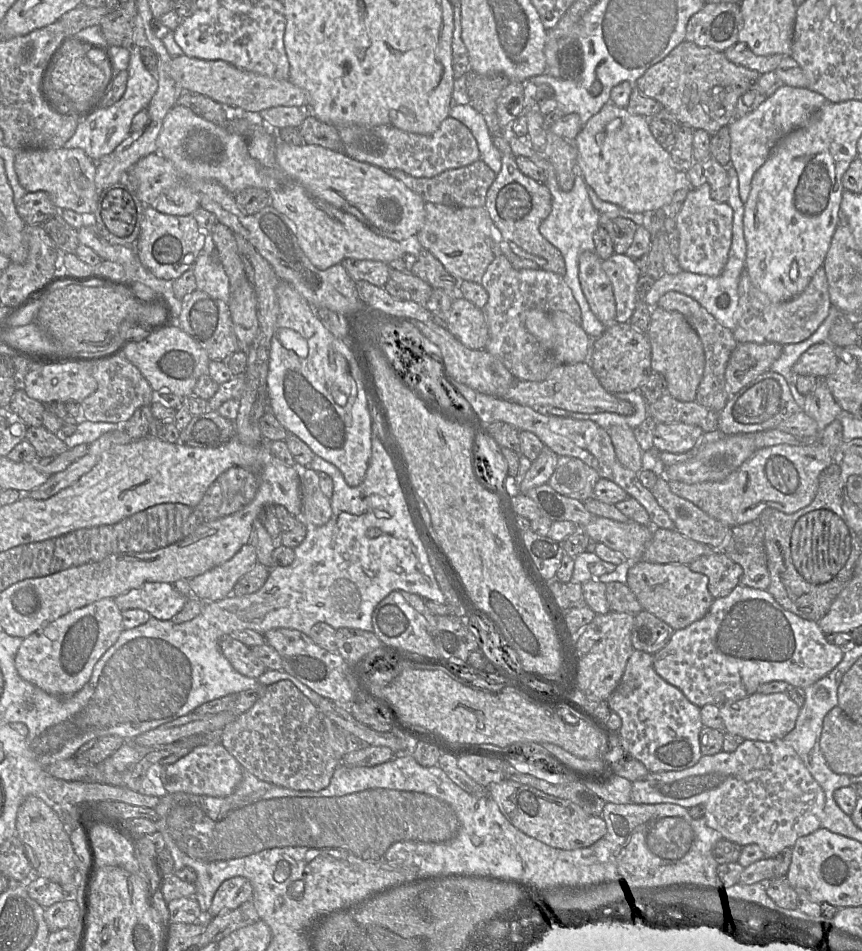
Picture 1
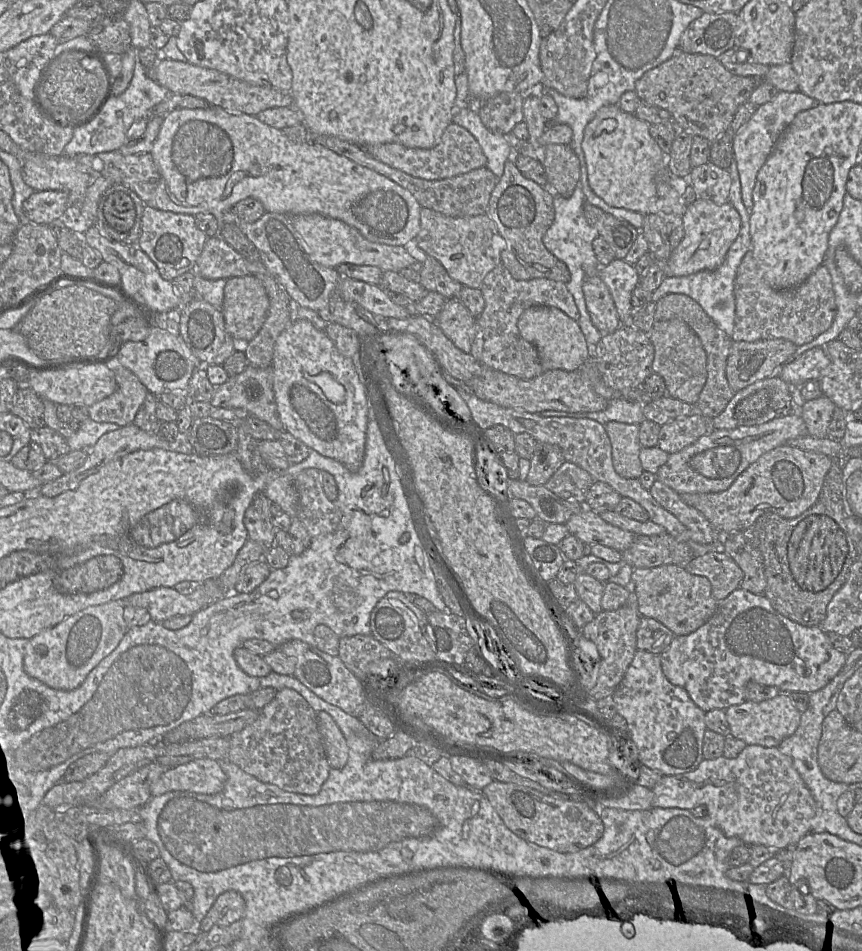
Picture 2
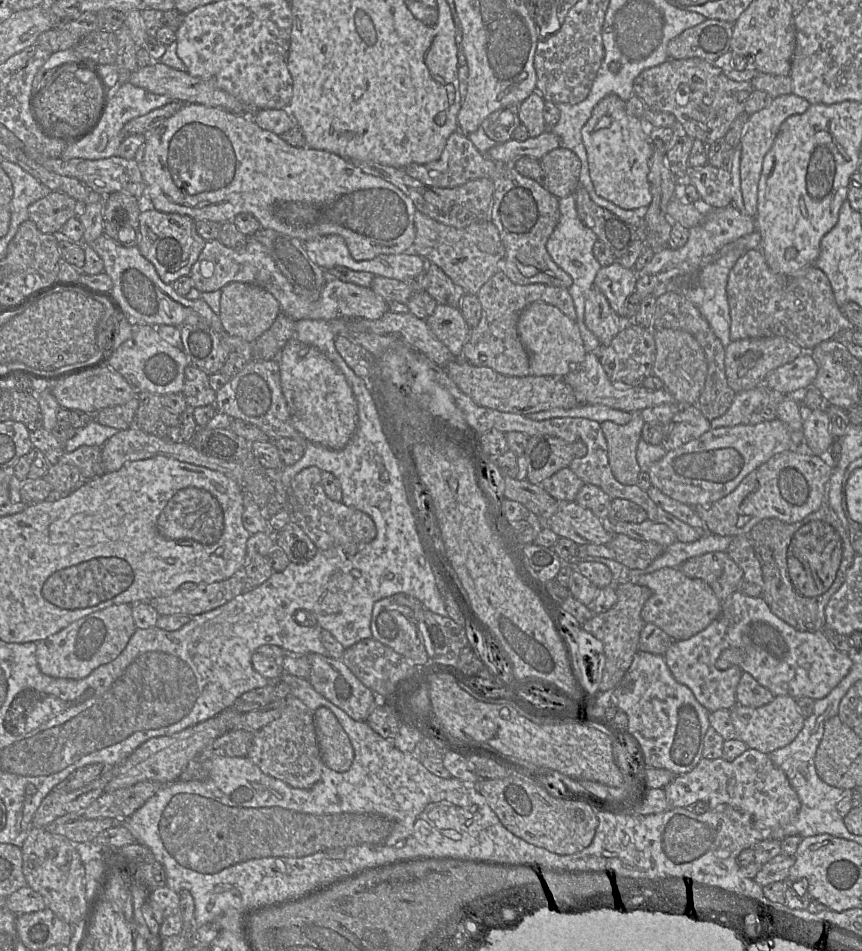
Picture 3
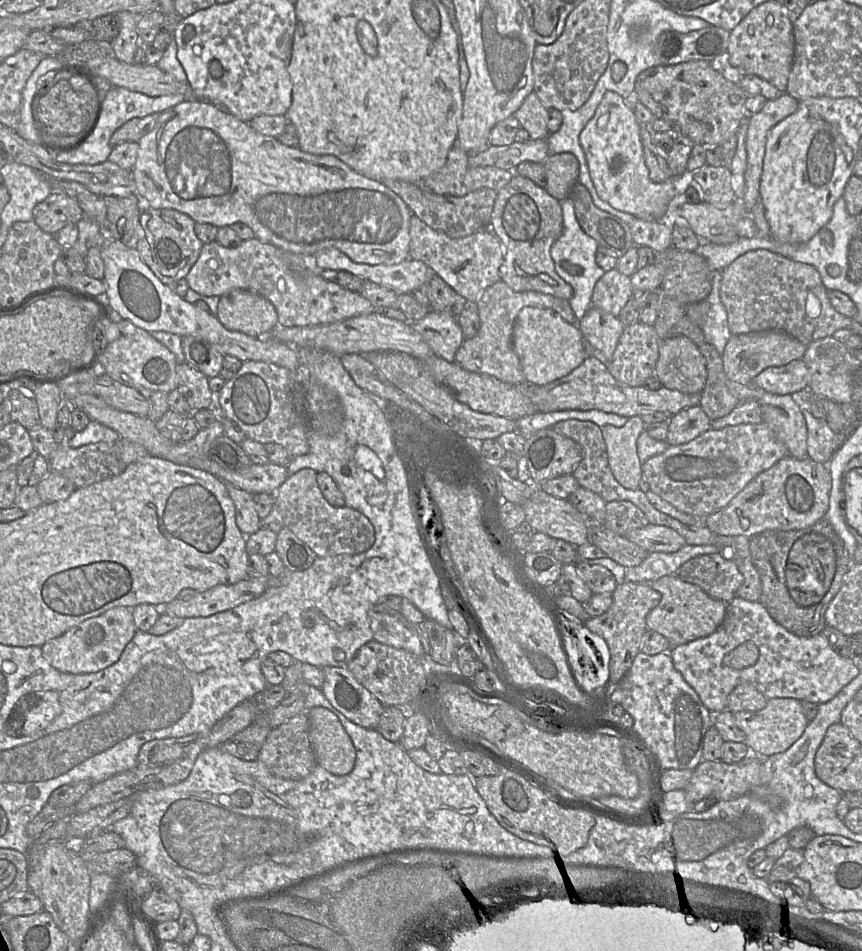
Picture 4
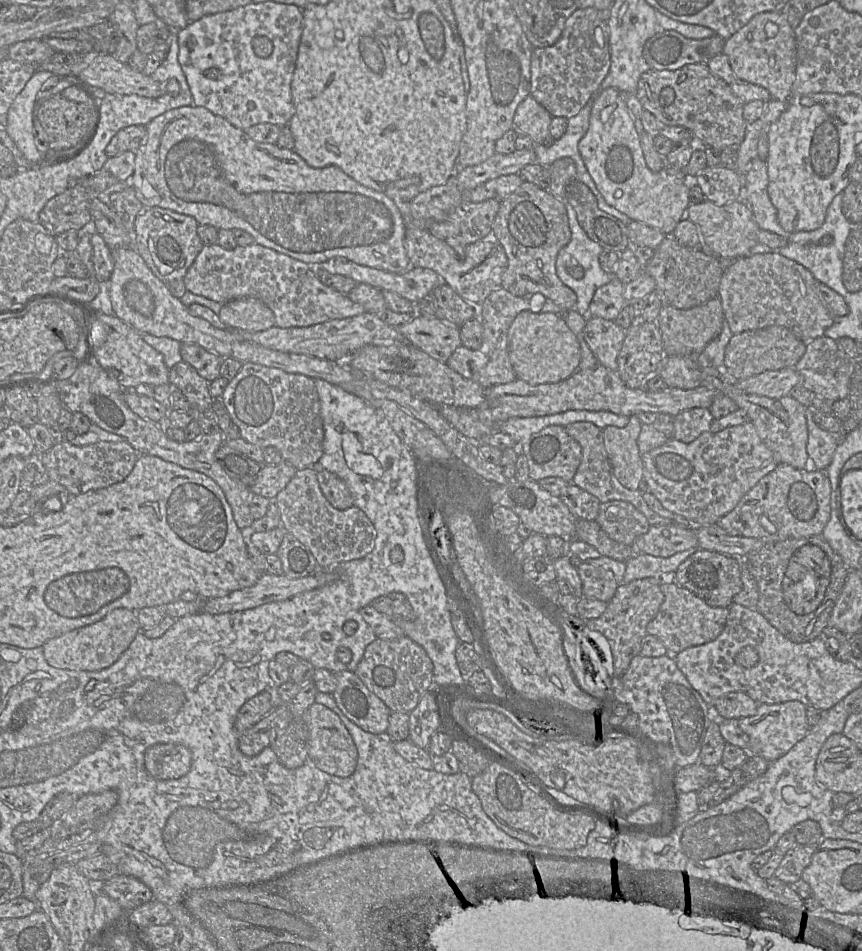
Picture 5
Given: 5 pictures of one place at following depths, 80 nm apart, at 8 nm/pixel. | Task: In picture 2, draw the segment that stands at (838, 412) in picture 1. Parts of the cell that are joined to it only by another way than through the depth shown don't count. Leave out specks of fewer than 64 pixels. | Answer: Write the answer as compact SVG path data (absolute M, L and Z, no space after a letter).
M825 395L806 401L798 409L798 413L807 427L806 435L816 438L826 438L828 426L836 408L836 405Z

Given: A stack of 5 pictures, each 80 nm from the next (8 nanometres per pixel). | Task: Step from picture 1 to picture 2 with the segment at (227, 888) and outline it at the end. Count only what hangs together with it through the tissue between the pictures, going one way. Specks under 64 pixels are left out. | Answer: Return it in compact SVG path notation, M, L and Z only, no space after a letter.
M229 890L219 895L200 922L200 931L207 932L214 925L227 926L244 917L245 900L242 895L234 890Z

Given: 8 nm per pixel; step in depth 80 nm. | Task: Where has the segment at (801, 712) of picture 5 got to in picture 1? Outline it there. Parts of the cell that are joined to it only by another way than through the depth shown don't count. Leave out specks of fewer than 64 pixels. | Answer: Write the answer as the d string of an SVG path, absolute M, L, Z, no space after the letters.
M755 692L743 699L727 701L719 706L725 731L739 735L746 740L770 742L783 739L795 727L800 707L789 697L787 692L762 694Z

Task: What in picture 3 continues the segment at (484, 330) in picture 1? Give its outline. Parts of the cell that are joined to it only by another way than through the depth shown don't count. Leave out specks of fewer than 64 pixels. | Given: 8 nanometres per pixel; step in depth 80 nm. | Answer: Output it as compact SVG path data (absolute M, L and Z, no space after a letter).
M438 304L434 312L426 319L426 323L431 332L450 350L452 355L460 358L471 331L460 309Z

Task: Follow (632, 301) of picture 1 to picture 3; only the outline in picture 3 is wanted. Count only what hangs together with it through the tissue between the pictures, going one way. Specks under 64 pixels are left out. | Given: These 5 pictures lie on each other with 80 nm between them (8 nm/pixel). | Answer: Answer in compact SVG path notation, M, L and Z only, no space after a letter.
M619 260L601 267L594 280L594 287L607 298L611 308L626 321L627 300L636 290L638 273L623 267Z

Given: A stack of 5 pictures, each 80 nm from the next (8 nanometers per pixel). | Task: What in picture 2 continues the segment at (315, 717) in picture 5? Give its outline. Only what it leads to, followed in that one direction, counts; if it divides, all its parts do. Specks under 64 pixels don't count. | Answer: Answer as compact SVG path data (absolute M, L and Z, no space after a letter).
M326 711L317 712L317 723L330 767L343 768L349 758L349 748L342 731Z

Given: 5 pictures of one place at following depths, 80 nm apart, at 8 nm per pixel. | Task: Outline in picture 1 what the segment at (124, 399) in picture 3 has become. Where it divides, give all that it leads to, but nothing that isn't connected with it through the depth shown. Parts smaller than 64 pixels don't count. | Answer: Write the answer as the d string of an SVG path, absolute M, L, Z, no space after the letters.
M35 363L23 382L26 394L44 405L54 401L81 403L97 389L90 363Z

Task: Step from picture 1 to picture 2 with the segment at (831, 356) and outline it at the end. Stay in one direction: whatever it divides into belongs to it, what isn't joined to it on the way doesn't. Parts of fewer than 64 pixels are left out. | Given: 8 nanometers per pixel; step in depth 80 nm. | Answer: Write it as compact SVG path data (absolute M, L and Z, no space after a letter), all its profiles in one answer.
M822 347L812 348L798 358L780 367L775 373L791 387L798 387L808 380L819 380L828 370L830 360Z

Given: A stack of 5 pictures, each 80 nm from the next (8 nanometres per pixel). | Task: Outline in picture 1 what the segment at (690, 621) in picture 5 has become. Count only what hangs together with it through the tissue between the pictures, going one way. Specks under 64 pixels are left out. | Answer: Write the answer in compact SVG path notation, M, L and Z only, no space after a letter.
M638 560L628 571L627 585L643 610L652 613L675 631L703 618L714 600L708 590L707 576L691 571L685 564Z

